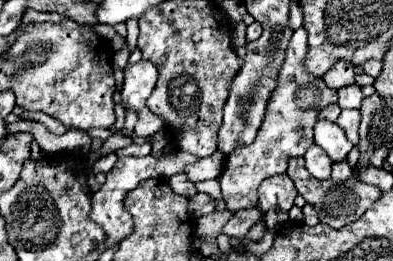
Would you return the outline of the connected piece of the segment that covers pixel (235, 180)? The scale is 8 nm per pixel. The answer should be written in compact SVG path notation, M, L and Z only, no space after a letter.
M295 30L287 50L287 60L283 64L283 70L279 72L279 88L273 92L267 104L265 120L261 124L259 136L255 138L255 144L231 152L227 168L219 178L223 198L229 210L257 206L259 184L275 174L285 174L289 158L303 156L303 152L313 144L313 124L317 122L321 108L337 102L337 90L331 90L323 80L317 80L307 72L305 54L307 54L307 32Z

